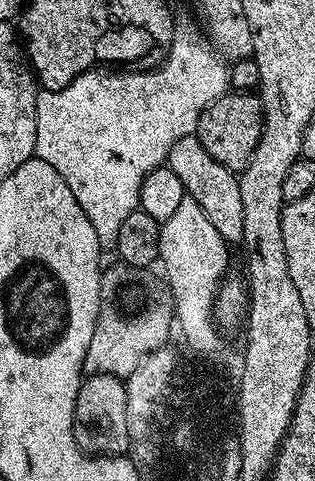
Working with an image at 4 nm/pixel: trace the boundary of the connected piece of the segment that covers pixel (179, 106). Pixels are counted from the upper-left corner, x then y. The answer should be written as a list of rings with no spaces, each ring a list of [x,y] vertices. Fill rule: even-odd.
[[[182,24],[176,30],[176,37],[173,38],[173,44],[176,48],[173,49],[172,60],[169,60],[162,72],[152,73],[152,76],[144,76],[140,71],[90,71],[80,73],[67,87],[38,92],[37,103],[33,106],[35,113],[35,147],[33,152],[40,161],[51,163],[51,167],[55,167],[55,171],[59,171],[59,175],[63,175],[67,187],[71,187],[71,195],[75,195],[75,199],[79,203],[79,207],[83,207],[87,219],[91,219],[91,227],[95,227],[95,235],[99,239],[102,250],[109,251],[116,246],[119,227],[123,223],[123,219],[127,219],[127,215],[131,215],[139,208],[141,204],[141,183],[146,175],[151,170],[158,169],[159,166],[168,162],[171,147],[175,147],[175,143],[179,139],[196,134],[197,124],[203,115],[203,111],[211,102],[218,101],[220,97],[225,96],[230,88],[230,66],[218,57],[215,51],[209,50],[206,38],[200,32],[197,31],[197,33],[191,26],[183,26]]]

